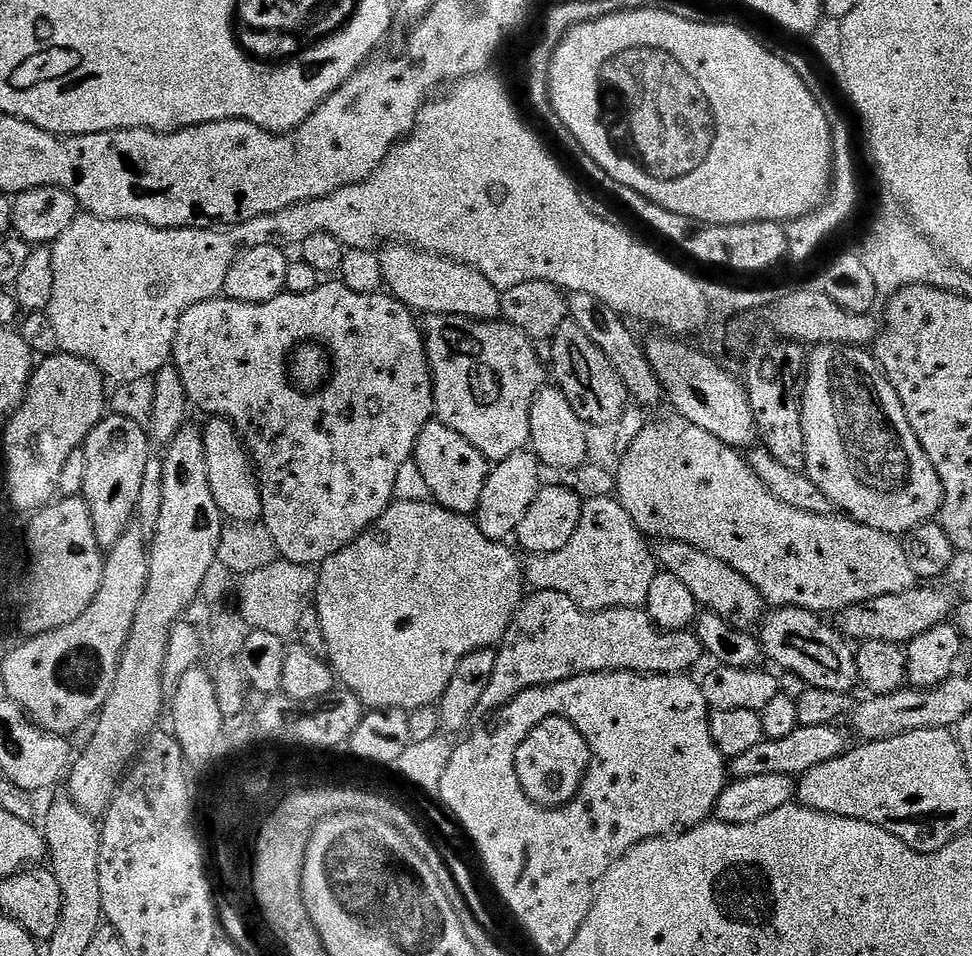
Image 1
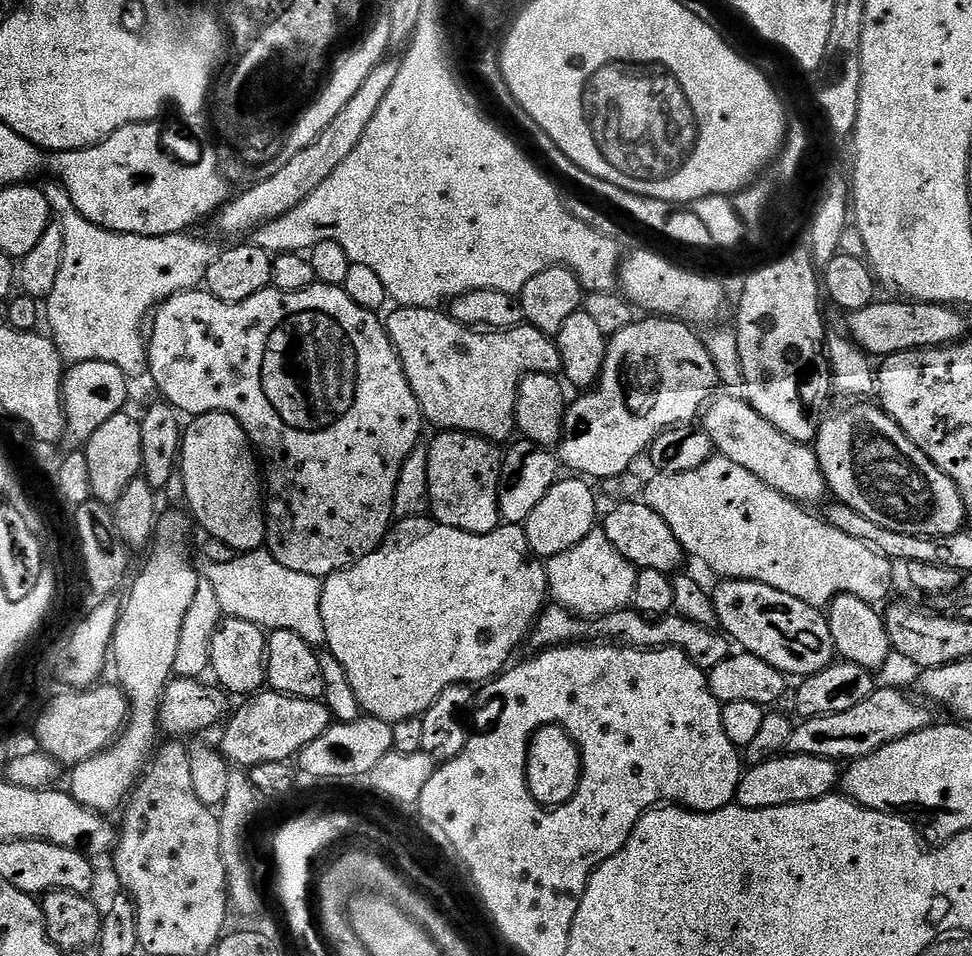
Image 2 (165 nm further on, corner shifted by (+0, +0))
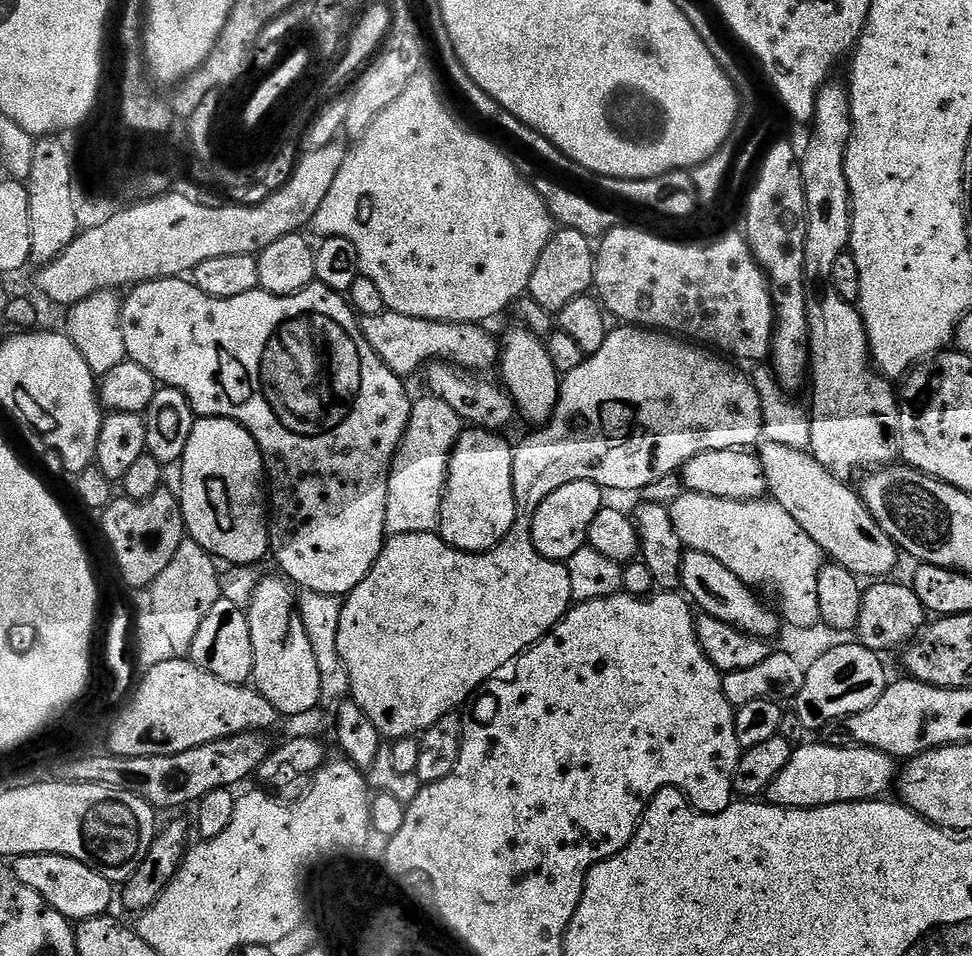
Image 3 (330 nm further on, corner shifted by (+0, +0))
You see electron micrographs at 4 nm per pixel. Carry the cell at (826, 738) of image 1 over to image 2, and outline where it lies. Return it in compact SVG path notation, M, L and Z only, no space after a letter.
M877 687L866 702L854 706L854 710L846 710L833 716L815 716L813 720L804 720L795 725L792 741L788 743L787 751L794 756L813 756L833 762L851 762L860 760L882 750L887 744L893 744L914 736L924 728L933 727L934 720L927 712L929 709L923 703L915 704L898 688Z

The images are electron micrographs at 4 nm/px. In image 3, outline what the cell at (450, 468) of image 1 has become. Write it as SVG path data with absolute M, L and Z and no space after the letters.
M479 426L461 431L448 463L448 481L444 487L444 501L440 511L439 536L463 552L488 552L506 538L515 525L514 484L511 482L513 445L503 440L503 435Z

